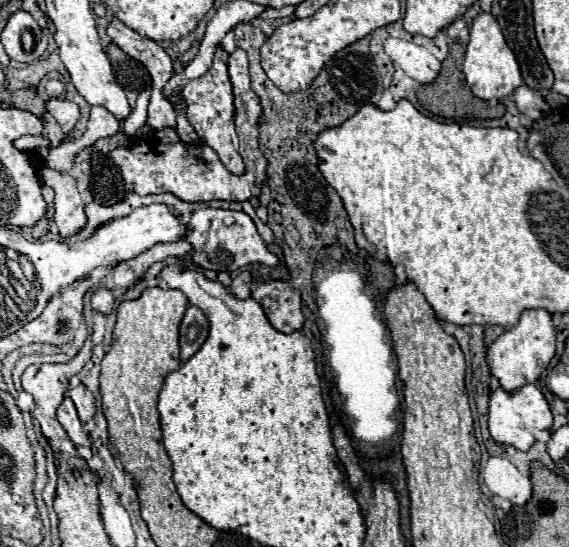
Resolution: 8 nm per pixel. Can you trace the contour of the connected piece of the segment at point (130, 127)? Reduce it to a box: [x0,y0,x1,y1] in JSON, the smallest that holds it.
[122,83,152,137]

